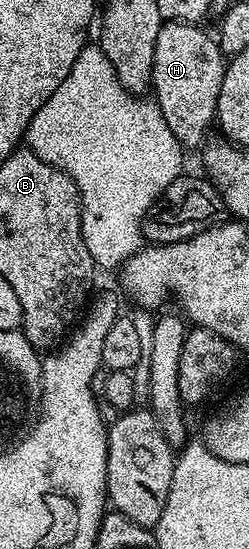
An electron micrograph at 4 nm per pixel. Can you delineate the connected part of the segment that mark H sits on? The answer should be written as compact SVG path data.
M168 20L157 34L157 46L153 50L151 88L169 130L177 134L177 142L184 150L202 149L208 139L211 124L216 123L217 98L221 94L221 82L225 78L228 61L219 49L218 39L197 24Z

